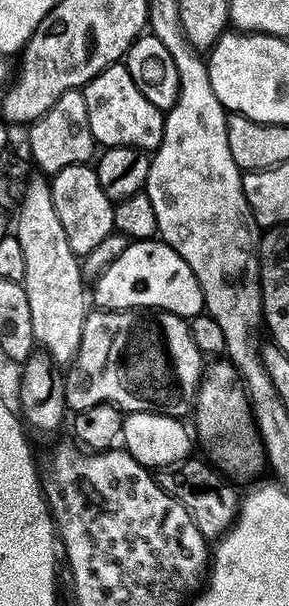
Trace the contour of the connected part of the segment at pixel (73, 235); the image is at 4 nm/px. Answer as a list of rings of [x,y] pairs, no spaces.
[[[93,165],[65,168],[59,174],[53,175],[50,187],[56,212],[60,216],[60,224],[64,224],[64,233],[68,236],[68,244],[72,244],[72,252],[76,252],[79,259],[88,257],[104,240],[115,234],[116,204],[104,192],[98,171]]]

